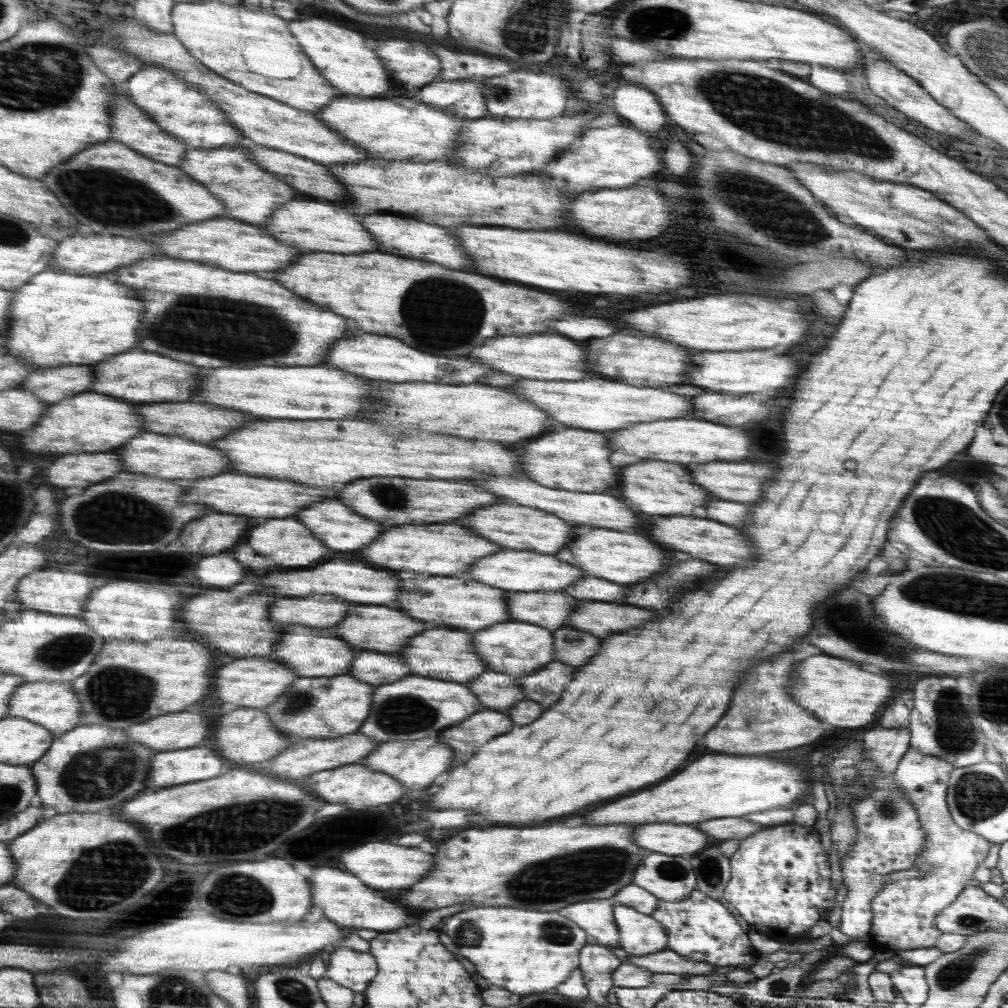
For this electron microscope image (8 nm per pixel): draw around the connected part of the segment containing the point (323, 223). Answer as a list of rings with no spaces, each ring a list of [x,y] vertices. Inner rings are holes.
[[[306,200],[306,202],[290,202],[270,220],[266,222],[266,230],[272,236],[278,236],[278,240],[286,244],[304,246],[308,250],[322,250],[322,252],[342,252],[342,254],[354,254],[354,252],[374,252],[378,248],[378,242],[374,236],[362,226],[362,218],[348,212],[340,204],[320,202],[320,200]]]

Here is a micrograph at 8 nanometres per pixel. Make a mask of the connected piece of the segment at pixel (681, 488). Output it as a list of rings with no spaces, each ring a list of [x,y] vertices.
[[[650,460],[650,462],[642,462],[642,464],[634,464],[634,466],[624,468],[620,492],[622,492],[622,498],[626,500],[628,506],[638,508],[646,514],[660,514],[660,516],[672,516],[672,514],[690,516],[694,512],[694,508],[706,506],[706,504],[718,500],[708,490],[694,484],[692,474],[682,464],[660,462],[660,460],[658,462]]]

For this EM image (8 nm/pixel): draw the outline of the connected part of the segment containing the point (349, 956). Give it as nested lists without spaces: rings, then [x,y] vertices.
[[[338,948],[332,950],[330,960],[326,960],[326,977],[331,978],[337,984],[350,988],[354,992],[363,993],[368,990],[370,980],[376,976],[376,958],[368,952],[356,952],[350,948]]]

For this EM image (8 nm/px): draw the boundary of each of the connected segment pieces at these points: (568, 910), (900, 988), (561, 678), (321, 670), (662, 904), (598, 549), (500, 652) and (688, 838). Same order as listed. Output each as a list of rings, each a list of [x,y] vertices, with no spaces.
[[[609,899],[575,901],[574,904],[566,905],[566,908],[559,908],[558,913],[573,920],[593,936],[598,944],[618,948],[620,935],[613,907],[614,904]]]
[[[909,965],[891,975],[891,981],[906,1004],[918,1007],[928,998],[929,986],[922,967]]]
[[[554,662],[550,668],[542,668],[542,672],[518,678],[518,684],[522,684],[522,692],[526,692],[528,700],[534,700],[542,706],[552,706],[560,700],[566,686],[572,682],[574,672],[574,666]]]
[[[294,626],[282,636],[278,648],[268,656],[270,660],[284,662],[286,666],[294,668],[301,677],[318,677],[318,676],[336,676],[346,675],[350,671],[350,666],[356,658],[356,652],[350,644],[344,640],[336,638],[332,632],[322,632],[318,628],[308,628],[308,626]]]
[[[700,890],[694,891],[688,899],[678,902],[658,900],[656,910],[650,914],[668,929],[670,950],[696,961],[704,961],[715,969],[720,966],[736,966],[739,969],[748,960],[756,960],[758,954],[748,942],[746,932],[738,926],[736,918]]]
[[[578,526],[574,528],[574,540],[570,542],[570,548],[564,548],[560,554],[562,560],[568,564],[578,564],[580,568],[586,568],[586,574],[606,578],[610,582],[618,584],[634,584],[640,580],[646,580],[660,572],[662,568],[668,568],[670,564],[690,560],[688,554],[678,552],[678,556],[662,550],[658,544],[650,542],[642,534],[628,534],[628,532],[616,532],[606,528],[592,528],[592,526]]]
[[[528,622],[496,624],[486,630],[480,630],[474,636],[474,644],[478,644],[478,652],[482,652],[482,658],[486,660],[488,668],[512,676],[530,674],[554,660],[554,636],[550,630],[538,624],[528,624]]]
[[[652,824],[640,826],[636,832],[638,846],[652,848],[652,852],[662,852],[670,856],[678,854],[696,854],[710,844],[709,836],[694,826],[678,824]]]

